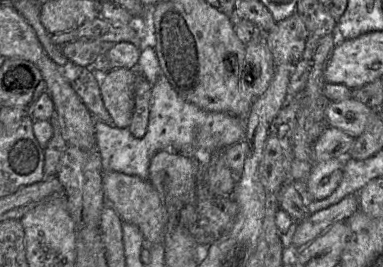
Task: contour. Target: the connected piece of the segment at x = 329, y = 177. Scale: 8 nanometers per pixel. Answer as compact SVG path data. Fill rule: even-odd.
M339 158L315 162L306 183L307 201L330 196L341 182L343 167L344 159Z

